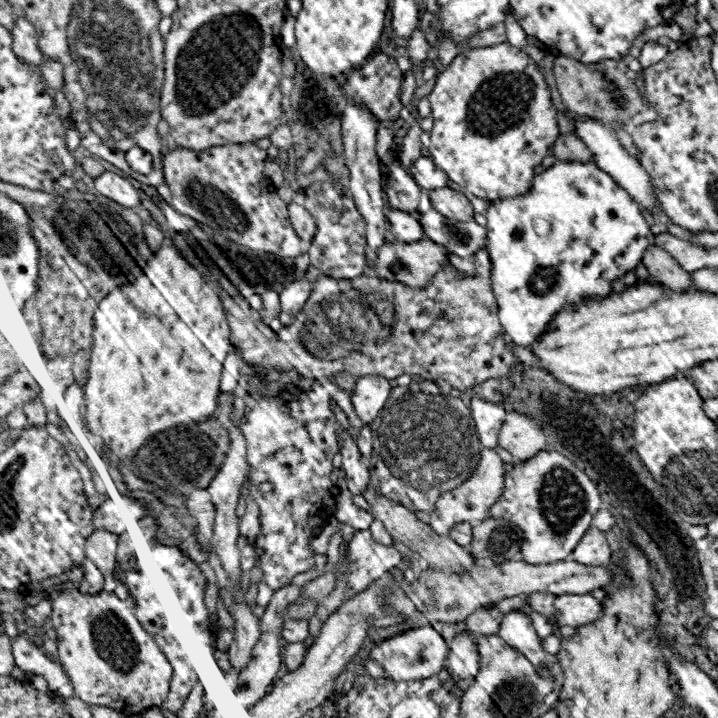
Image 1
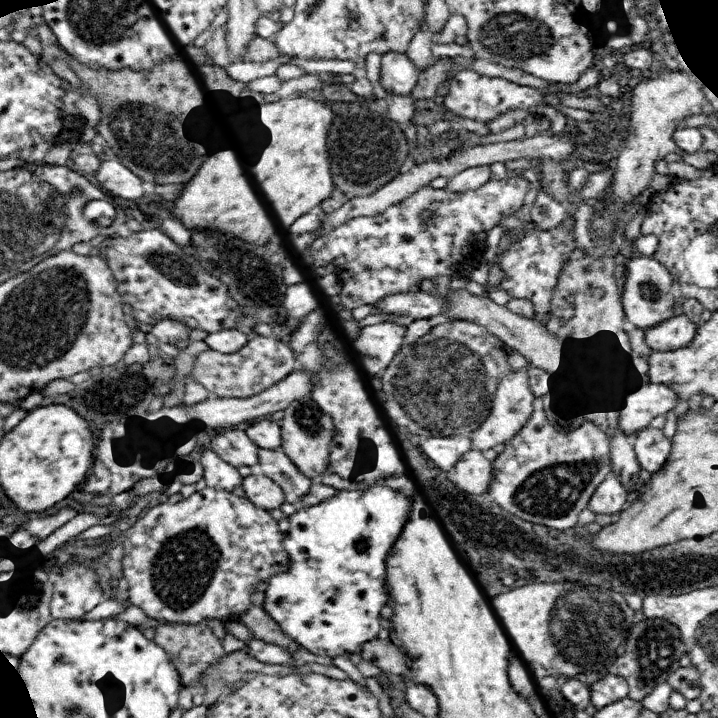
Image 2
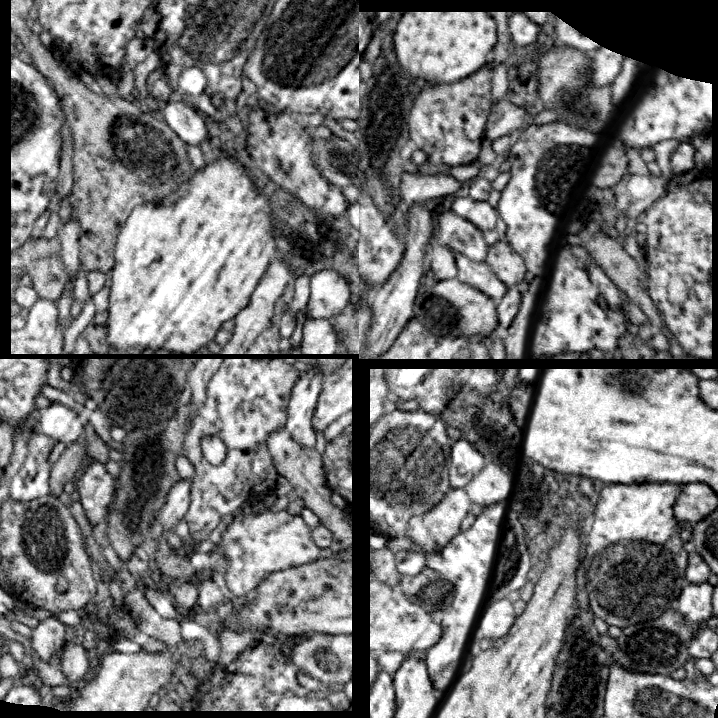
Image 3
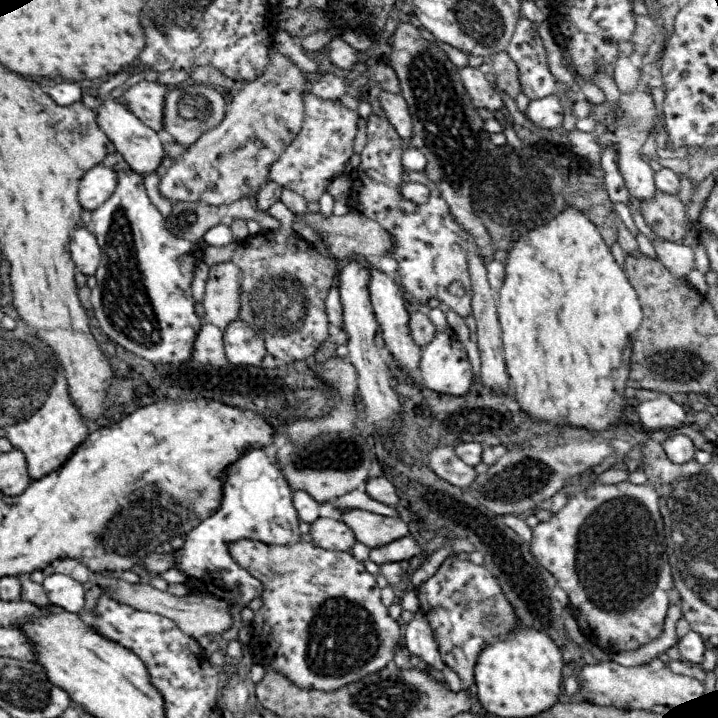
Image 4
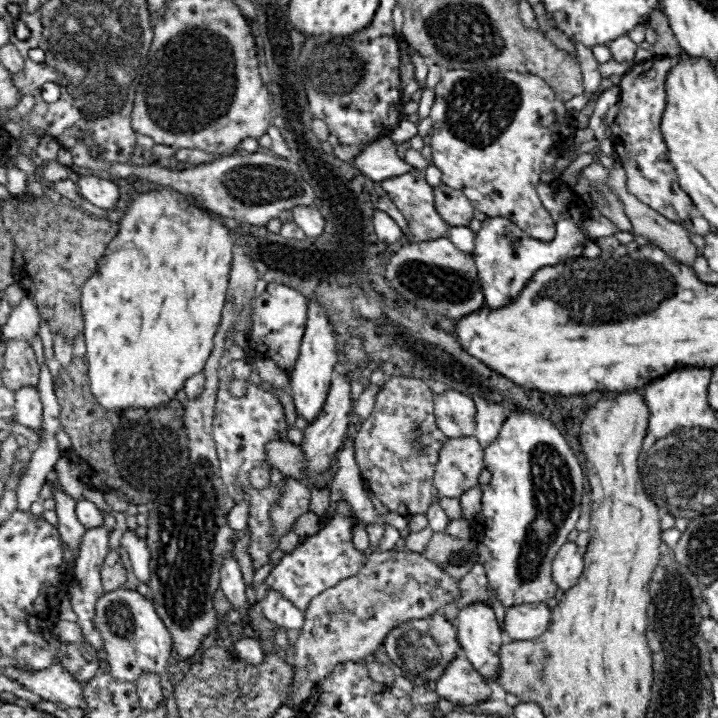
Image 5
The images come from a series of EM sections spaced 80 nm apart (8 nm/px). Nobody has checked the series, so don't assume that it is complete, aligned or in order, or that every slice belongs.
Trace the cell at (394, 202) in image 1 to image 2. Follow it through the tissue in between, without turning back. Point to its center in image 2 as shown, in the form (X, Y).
(236, 448)

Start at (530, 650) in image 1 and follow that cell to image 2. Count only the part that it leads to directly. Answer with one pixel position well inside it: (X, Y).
(640, 406)

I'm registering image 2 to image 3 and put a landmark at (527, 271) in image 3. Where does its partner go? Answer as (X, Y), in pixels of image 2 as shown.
(273, 514)

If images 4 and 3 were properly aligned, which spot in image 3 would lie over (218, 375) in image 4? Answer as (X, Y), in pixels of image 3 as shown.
(498, 452)

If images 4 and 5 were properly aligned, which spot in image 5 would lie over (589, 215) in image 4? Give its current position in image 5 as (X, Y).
(92, 404)

